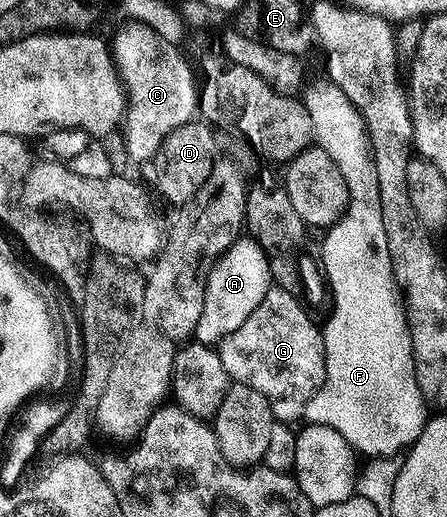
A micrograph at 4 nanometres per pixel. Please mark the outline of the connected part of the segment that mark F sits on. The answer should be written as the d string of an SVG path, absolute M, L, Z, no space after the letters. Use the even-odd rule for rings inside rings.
M324 93L310 101L312 128L319 148L328 152L338 171L342 171L342 179L346 179L348 208L339 221L323 234L324 242L318 252L318 261L330 290L332 314L328 322L322 325L326 359L324 382L310 403L306 403L303 420L314 425L334 427L334 431L341 433L357 454L365 458L391 457L407 450L418 439L426 420L426 402L416 382L412 336L404 314L404 298L391 270L370 133L358 110L342 95L332 93Z

